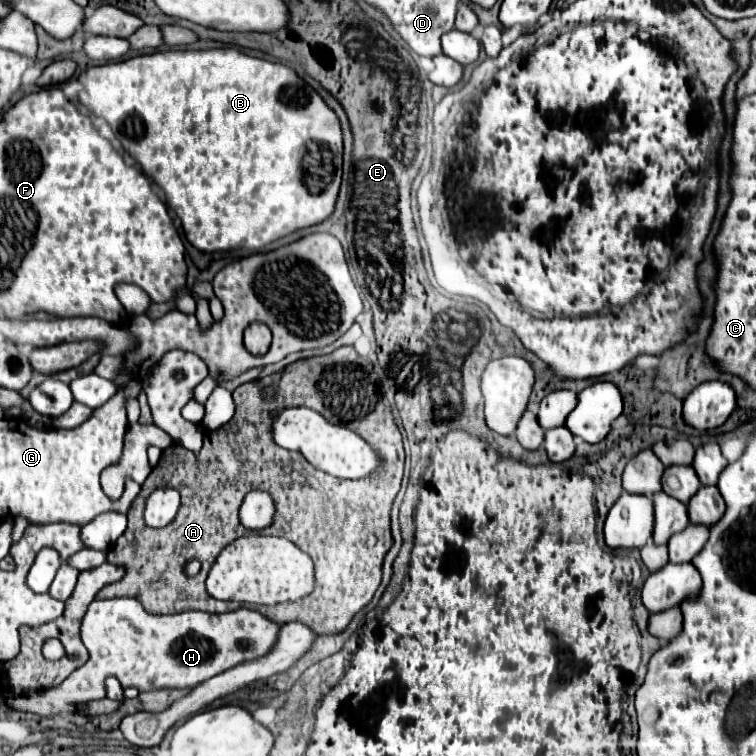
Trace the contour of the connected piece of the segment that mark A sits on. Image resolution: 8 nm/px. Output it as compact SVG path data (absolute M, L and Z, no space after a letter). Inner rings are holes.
M342 346L334 350L332 354L326 356L314 356L306 360L298 360L290 366L286 366L282 372L274 376L260 378L258 382L246 382L238 386L234 392L234 404L236 412L232 420L218 430L208 430L204 432L204 446L200 452L190 452L182 448L180 444L168 446L162 456L158 466L152 470L146 460L144 464L132 464L132 474L150 474L146 476L146 482L142 484L142 490L138 498L132 502L128 510L128 528L126 532L118 538L114 548L108 552L108 562L124 566L124 578L102 588L96 598L118 598L118 596L130 596L138 598L144 608L152 614L176 614L176 612L186 612L186 610L202 610L202 612L230 612L236 608L242 608L242 604L232 604L232 602L220 602L208 596L204 588L206 574L210 566L214 564L216 556L224 550L224 546L232 544L236 538L244 534L266 534L266 536L282 536L292 540L300 550L310 554L316 566L316 590L312 596L306 596L302 602L296 604L286 604L286 606L260 606L260 614L268 616L272 622L284 626L288 622L302 622L312 628L316 636L334 636L346 630L346 626L352 622L354 614L360 612L368 602L374 598L380 582L382 582L382 562L386 552L390 550L394 538L390 530L390 510L394 504L394 498L400 490L400 480L402 480L402 468L404 468L404 448L402 448L402 436L394 424L394 418L390 414L390 406L384 404L384 398L380 394L380 382L376 378L376 372L370 364L366 364L352 346ZM268 386L278 386L278 392L270 398L264 396L264 388ZM288 406L308 406L316 412L320 412L326 420L334 420L340 424L346 424L352 428L356 434L360 434L366 442L372 442L374 448L380 448L382 458L384 458L384 468L382 476L370 476L364 480L340 480L332 478L330 474L324 474L322 470L312 468L308 460L300 452L290 452L284 450L276 444L272 444L270 438L270 424L272 420ZM156 488L178 488L182 496L180 510L176 518L166 526L166 528L150 528L144 524L144 502L146 498L156 490ZM250 490L264 490L272 496L276 514L274 522L268 528L262 530L248 530L242 526L238 518L240 504L244 496ZM190 560L200 560L202 568L196 576L186 574L186 564Z

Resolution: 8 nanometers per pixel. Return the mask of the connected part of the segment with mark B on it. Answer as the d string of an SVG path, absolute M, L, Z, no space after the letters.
M236 48L170 50L170 52L156 52L150 56L136 56L136 58L124 60L124 62L116 62L116 64L94 66L94 68L86 70L84 74L80 74L78 80L80 80L80 84L84 84L84 90L80 92L80 102L92 114L104 118L110 124L110 128L114 130L122 148L126 148L130 152L130 156L142 166L144 174L154 178L154 182L158 182L158 186L166 192L168 204L182 220L184 234L194 248L198 248L202 252L218 252L218 250L234 250L234 248L248 248L248 250L260 252L264 246L268 246L296 230L316 226L334 214L338 194L310 194L302 182L300 164L302 164L308 140L320 140L320 142L328 142L330 146L344 148L340 120L334 114L334 110L324 102L324 98L310 84L306 84L290 66L280 64L280 62L252 58L252 56L238 52Z

